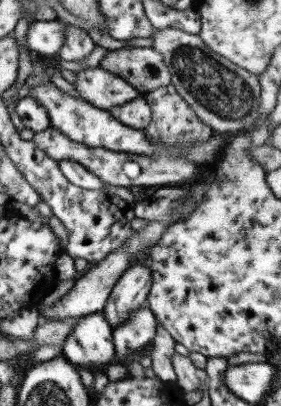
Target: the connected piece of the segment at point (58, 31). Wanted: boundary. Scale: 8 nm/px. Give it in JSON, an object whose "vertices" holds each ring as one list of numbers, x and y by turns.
{"vertices":[[58,20,38,21,29,26,27,42,33,54,43,56,57,55,64,47,67,29]]}

